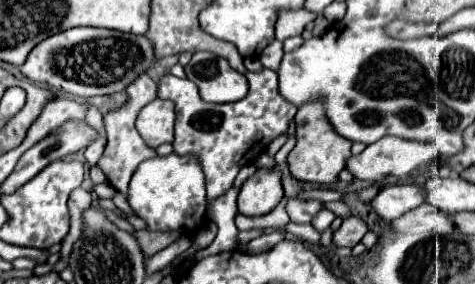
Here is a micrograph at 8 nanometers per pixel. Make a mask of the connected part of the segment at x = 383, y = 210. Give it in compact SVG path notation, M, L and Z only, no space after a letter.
M402 183L402 185L388 185L378 191L378 195L370 201L372 211L380 219L396 219L406 211L424 203L424 187Z

